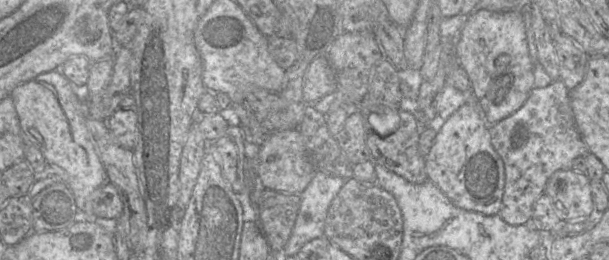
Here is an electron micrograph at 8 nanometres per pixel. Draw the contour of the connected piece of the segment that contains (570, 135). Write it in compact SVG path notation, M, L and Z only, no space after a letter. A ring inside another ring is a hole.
M554 80L544 88L532 88L523 106L512 115L489 125L491 144L502 158L505 170L505 186L499 215L511 226L529 224L533 206L538 198L545 194L545 186L550 176L558 170L571 168L572 161L589 152L578 132L570 105L569 90L562 80Z

